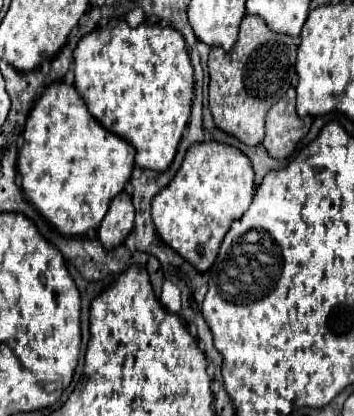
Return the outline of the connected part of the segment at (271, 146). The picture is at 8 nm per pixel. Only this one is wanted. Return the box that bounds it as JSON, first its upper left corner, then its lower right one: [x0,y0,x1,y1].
[262,87,312,159]

